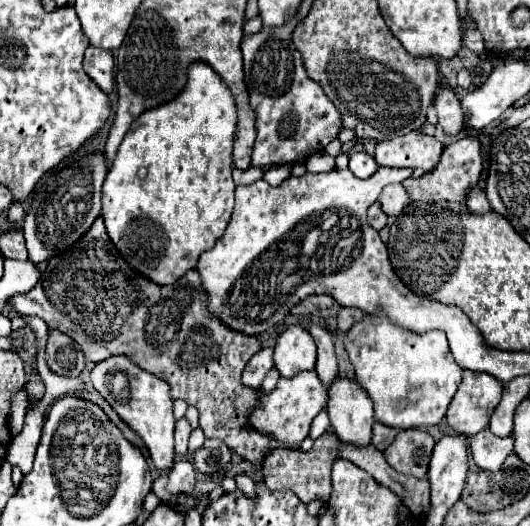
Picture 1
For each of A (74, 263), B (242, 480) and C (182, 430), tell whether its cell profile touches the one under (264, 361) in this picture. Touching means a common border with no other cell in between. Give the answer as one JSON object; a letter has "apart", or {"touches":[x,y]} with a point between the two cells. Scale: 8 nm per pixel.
{"A":{"touches":[243,371]},"B":"apart","C":"apart"}

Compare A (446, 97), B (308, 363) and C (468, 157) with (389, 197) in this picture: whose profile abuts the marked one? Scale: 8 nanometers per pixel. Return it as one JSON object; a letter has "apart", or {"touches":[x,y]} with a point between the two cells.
{"A":"apart","B":"apart","C":{"touches":[406,191]}}

